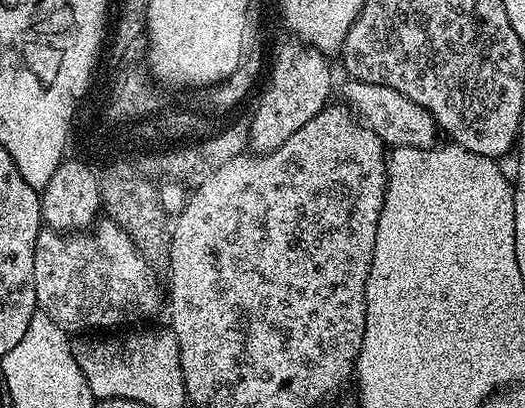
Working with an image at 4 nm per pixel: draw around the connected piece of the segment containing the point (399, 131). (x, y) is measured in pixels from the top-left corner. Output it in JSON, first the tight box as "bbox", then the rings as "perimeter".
{"bbox":[343,78,438,148],"perimeter":[[[354,78],[347,80],[344,87],[343,102],[354,112],[357,120],[363,126],[369,127],[379,139],[384,140],[389,148],[397,147],[427,147],[437,146],[438,128],[434,117],[422,105],[410,101],[410,97],[402,97],[394,89],[386,85],[374,85],[373,83],[363,83]]]}

